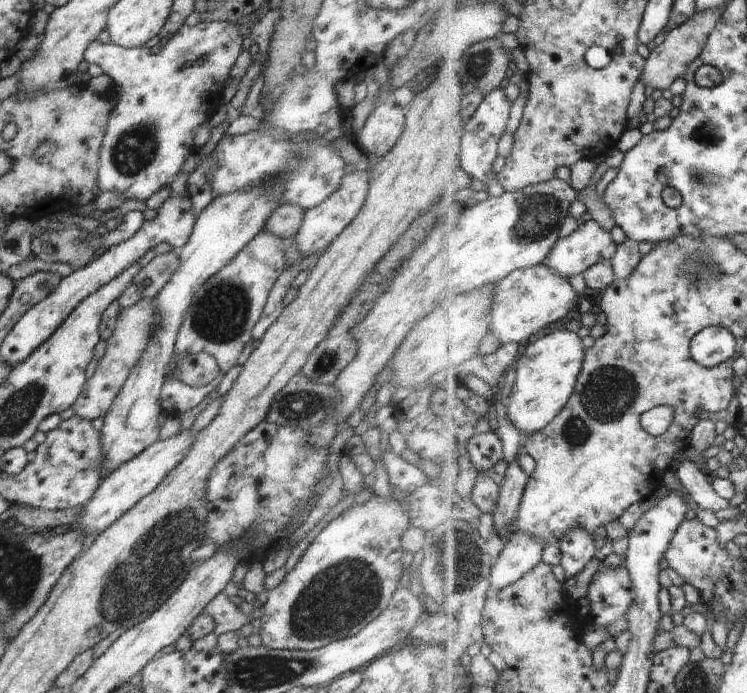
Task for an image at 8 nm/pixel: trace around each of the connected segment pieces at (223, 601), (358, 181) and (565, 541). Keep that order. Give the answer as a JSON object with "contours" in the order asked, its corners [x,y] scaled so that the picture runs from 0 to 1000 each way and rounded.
{"contours":[[[[300,856],[292,857],[270,885],[280,886],[288,895],[285,913],[289,918],[301,912],[315,912],[337,896],[337,892],[324,886]]],[[[478,245],[461,253],[452,274],[448,274],[434,291],[408,306],[408,316],[392,346],[398,351],[404,372],[434,361],[474,317],[487,297],[494,276],[494,250]]],[[[768,760],[748,779],[754,794],[752,817],[760,834],[776,828],[798,805],[798,779],[799,776],[782,760]]]]}

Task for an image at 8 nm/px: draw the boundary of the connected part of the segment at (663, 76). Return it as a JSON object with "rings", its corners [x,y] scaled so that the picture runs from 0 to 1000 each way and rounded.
{"rings":[[[975,1],[960,13],[934,17],[932,23],[928,23],[910,40],[894,43],[890,59],[871,75],[865,88],[863,104],[859,113],[862,121],[888,131],[900,127],[900,121],[908,113],[916,113],[929,89],[944,75],[945,65],[949,63],[949,55],[953,52],[956,43],[960,42],[960,38],[965,35],[968,20],[973,19],[979,3]]]}

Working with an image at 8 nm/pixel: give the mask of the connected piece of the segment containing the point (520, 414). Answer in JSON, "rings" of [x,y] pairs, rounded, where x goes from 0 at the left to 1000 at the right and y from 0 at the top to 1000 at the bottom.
{"rings":[[[747,476],[712,494],[692,522],[692,548],[676,587],[685,612],[696,626],[716,628],[740,610],[772,566],[786,504],[772,481]]]}

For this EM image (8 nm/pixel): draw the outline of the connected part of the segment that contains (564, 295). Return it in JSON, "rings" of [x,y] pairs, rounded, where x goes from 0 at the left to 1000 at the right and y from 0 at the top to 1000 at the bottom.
{"rings":[[[731,378],[719,385],[688,391],[680,401],[667,407],[665,418],[657,481],[667,483],[673,496],[707,491],[734,470],[752,465],[782,429],[771,421],[763,400],[743,391]]]}

